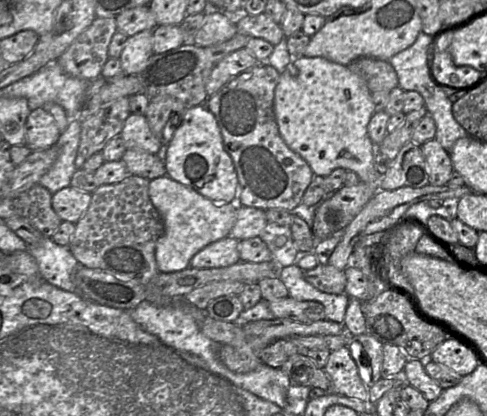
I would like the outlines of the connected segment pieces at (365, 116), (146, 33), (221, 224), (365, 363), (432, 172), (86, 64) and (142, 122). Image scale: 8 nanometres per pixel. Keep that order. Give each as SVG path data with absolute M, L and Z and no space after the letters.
M293 57L280 73L275 88L274 113L280 135L286 145L309 164L314 175L325 177L334 169L343 168L355 172L361 182L377 187L378 191L382 176L375 169L376 147L368 134L368 124L374 112L371 92L363 80L348 66L323 57Z
M143 30L128 37L125 47L118 58L123 74L141 73L153 54L153 30Z
M167 175L150 180L149 197L162 216L165 226L165 232L157 241L155 250L160 272L176 272L188 268L197 252L230 236L237 211L231 203L215 203Z
M367 333L350 338L348 348L367 387L371 387L382 378L383 345Z
M436 139L427 141L421 148L428 165L429 184L447 185L454 171L449 152Z
M96 17L57 59L70 76L93 81L109 59L108 48L117 32L114 17Z
M131 113L125 121L120 136L127 149L142 150L151 154L158 154L160 150L160 142L144 115Z

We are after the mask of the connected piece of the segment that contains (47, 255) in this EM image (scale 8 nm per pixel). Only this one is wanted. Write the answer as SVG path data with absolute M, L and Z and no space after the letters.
M43 237L37 244L29 246L28 251L37 262L44 281L62 290L78 293L73 271L81 264L68 246L61 246L52 238Z

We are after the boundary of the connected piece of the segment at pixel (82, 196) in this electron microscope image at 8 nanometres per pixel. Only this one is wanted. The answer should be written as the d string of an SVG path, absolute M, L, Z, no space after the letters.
M64 187L52 195L52 207L62 221L75 224L87 211L91 197L92 193Z

